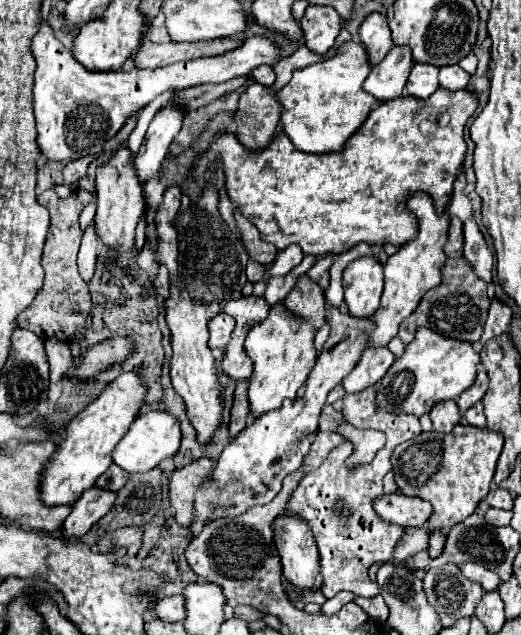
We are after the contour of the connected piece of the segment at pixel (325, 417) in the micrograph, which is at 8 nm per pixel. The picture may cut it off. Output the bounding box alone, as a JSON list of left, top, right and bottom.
[318,404,346,432]

